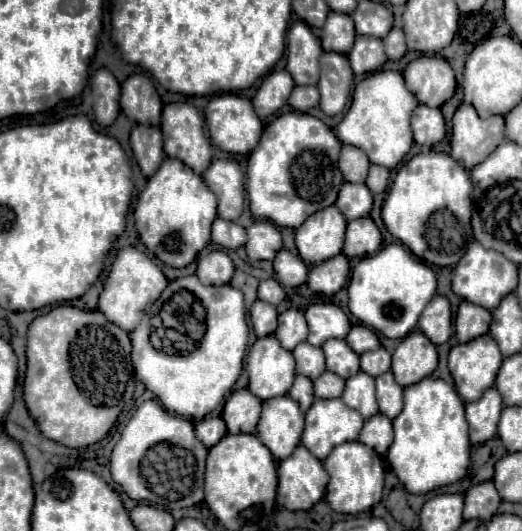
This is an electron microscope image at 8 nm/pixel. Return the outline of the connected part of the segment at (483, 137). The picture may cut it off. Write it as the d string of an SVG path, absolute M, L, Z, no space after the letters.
M460 104L452 118L452 158L458 160L466 170L472 170L480 164L488 154L496 150L500 140L504 140L504 118L502 118L502 134L490 134L490 122L482 120L472 104Z

